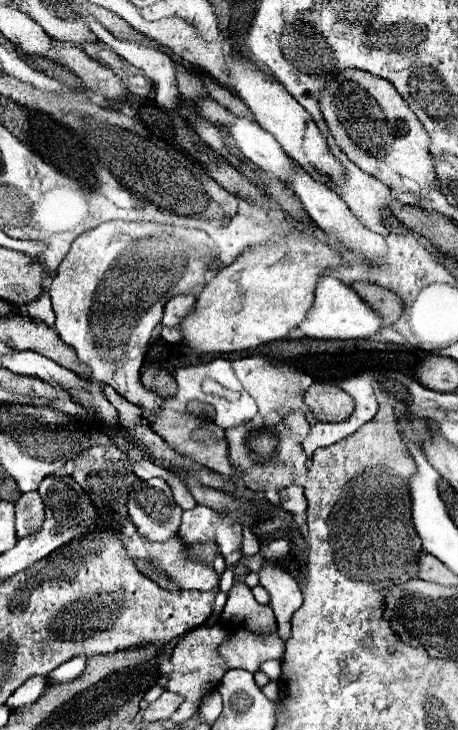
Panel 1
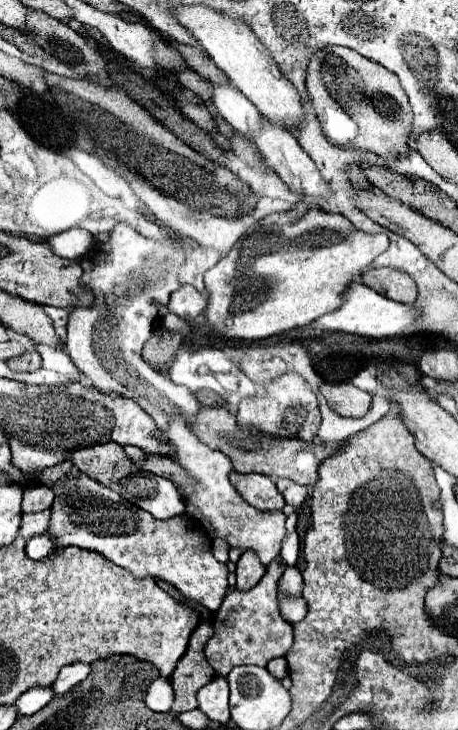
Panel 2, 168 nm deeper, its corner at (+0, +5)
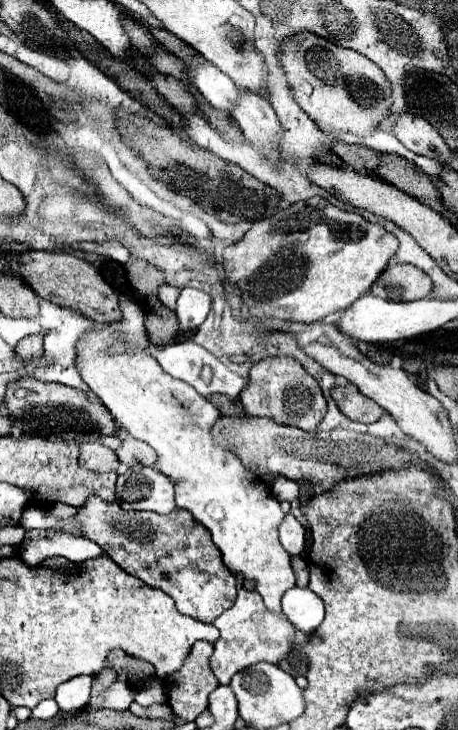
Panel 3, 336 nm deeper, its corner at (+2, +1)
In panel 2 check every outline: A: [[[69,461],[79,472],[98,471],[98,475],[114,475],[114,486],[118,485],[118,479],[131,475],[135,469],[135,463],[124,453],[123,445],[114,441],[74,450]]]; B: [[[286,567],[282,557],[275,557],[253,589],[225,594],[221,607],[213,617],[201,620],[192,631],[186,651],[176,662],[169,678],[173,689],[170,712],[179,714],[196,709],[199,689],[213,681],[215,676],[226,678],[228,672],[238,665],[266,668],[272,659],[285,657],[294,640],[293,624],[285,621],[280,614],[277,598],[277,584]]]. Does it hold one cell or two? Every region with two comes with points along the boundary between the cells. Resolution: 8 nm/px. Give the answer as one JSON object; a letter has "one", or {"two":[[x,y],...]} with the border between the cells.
{"A":"one","B":{"two":[[210,619],[213,633],[205,643],[204,655],[207,662],[213,668],[215,675]]}}

